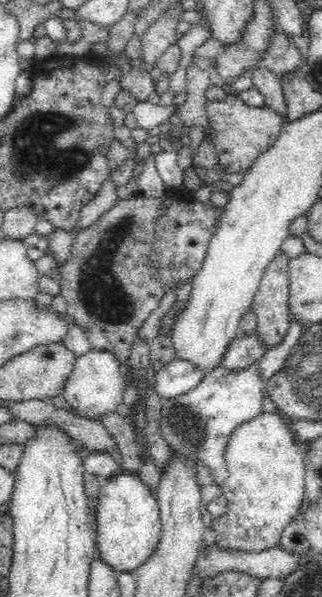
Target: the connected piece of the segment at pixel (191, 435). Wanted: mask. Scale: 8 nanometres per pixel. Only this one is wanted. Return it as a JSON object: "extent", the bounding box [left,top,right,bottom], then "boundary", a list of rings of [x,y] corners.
{"extent":[159,361,264,488],"boundary":[[[261,361],[233,371],[219,364],[211,369],[197,388],[163,402],[163,416],[159,427],[172,453],[185,455],[211,468],[213,483],[224,488],[228,470],[225,462],[226,446],[235,427],[262,411],[264,382],[259,369]]]}

